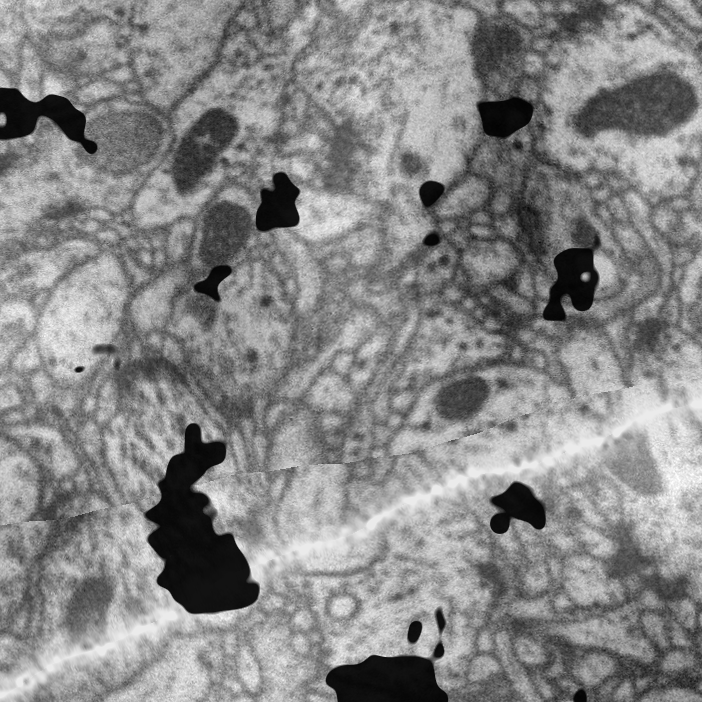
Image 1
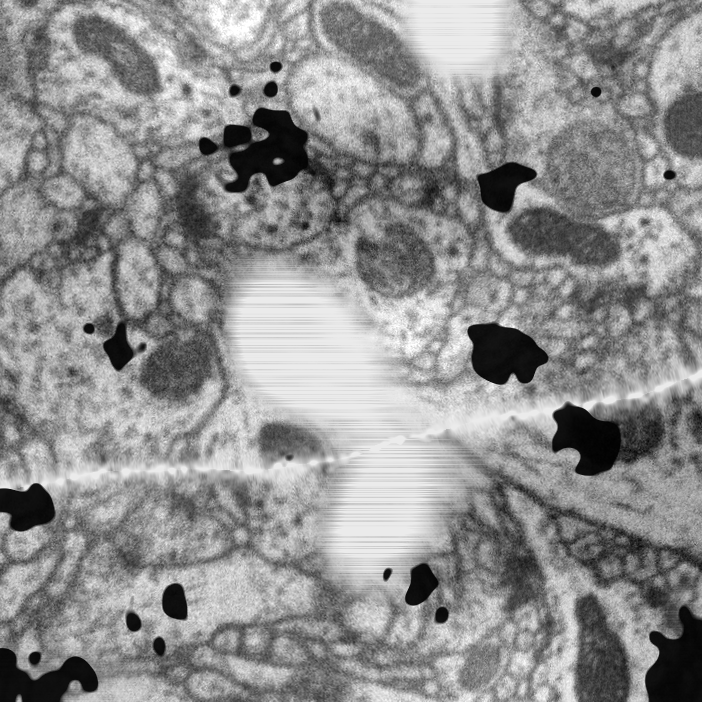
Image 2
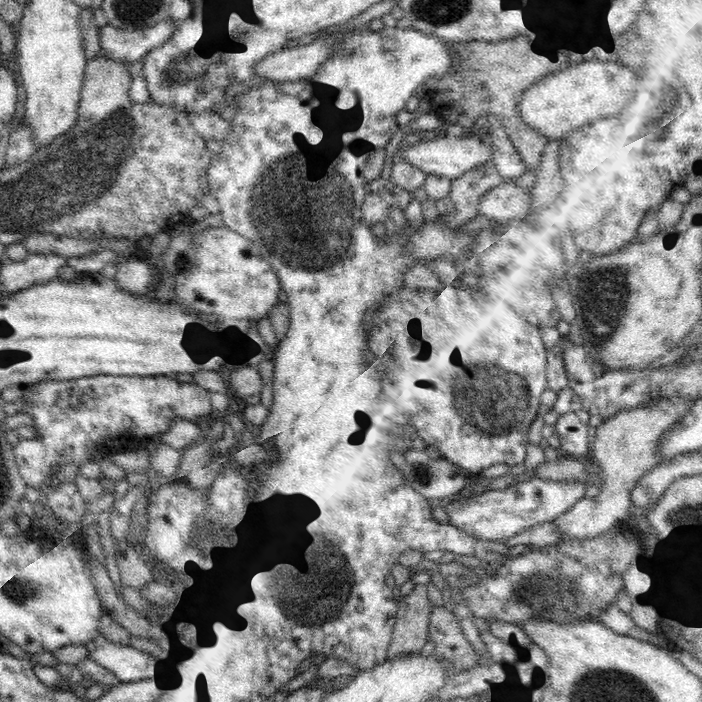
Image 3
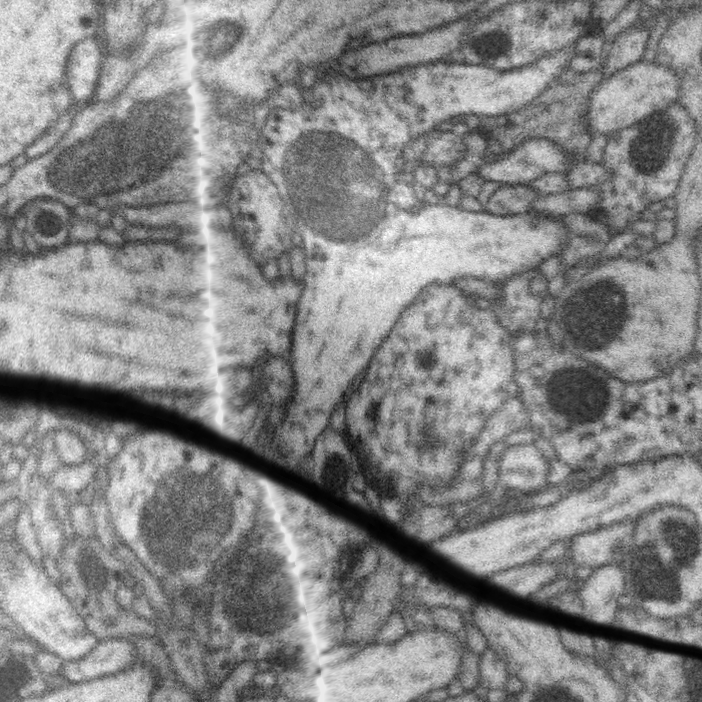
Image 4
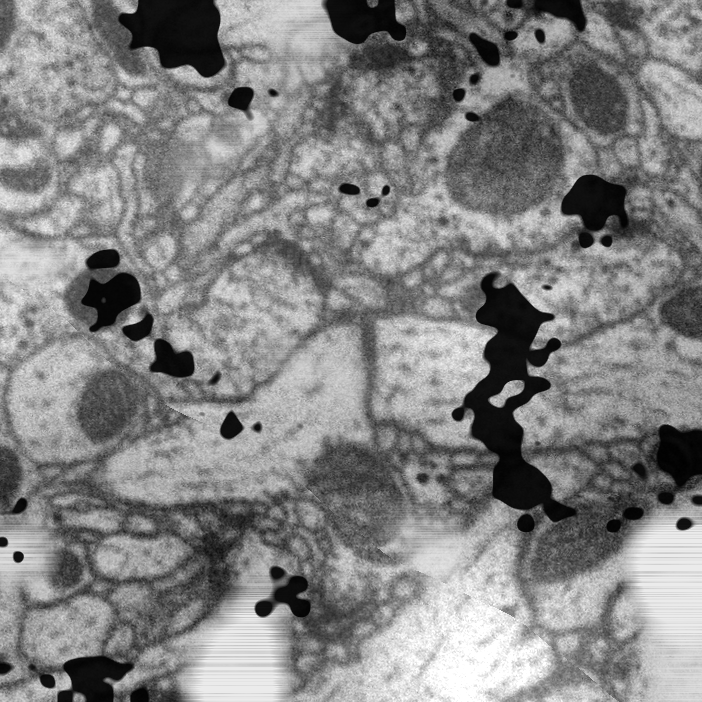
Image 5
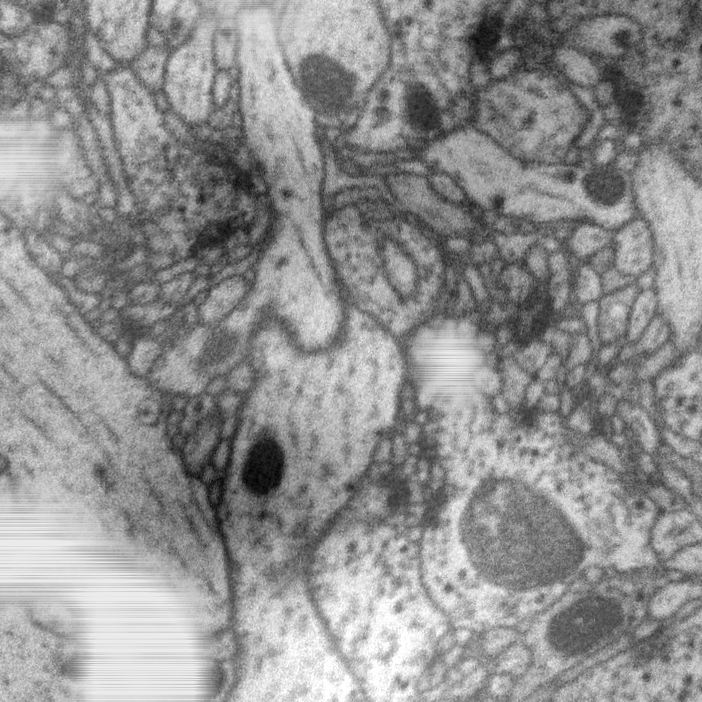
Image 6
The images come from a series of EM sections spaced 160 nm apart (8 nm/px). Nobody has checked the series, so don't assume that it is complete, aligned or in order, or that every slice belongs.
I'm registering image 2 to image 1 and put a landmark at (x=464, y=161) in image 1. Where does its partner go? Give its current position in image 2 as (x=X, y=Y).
(x=549, y=495)

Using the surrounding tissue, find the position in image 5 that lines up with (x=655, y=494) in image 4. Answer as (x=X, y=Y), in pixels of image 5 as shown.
(x=35, y=211)

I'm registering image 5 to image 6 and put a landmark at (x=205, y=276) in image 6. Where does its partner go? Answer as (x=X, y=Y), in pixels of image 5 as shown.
(x=303, y=537)

